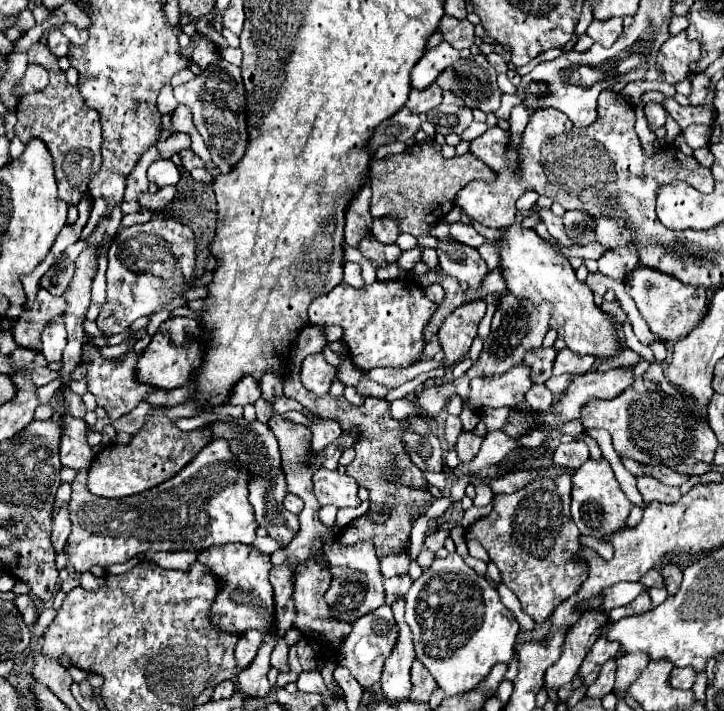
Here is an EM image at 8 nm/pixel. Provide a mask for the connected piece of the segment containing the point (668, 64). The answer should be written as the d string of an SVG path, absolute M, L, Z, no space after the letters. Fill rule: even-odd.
M679 32L677 36L669 36L665 44L659 50L657 56L657 70L661 74L661 80L675 84L689 76L689 62L699 60L701 46L695 40L687 40L685 32Z

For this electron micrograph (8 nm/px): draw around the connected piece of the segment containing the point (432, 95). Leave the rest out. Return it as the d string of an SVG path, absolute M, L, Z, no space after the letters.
M433 82L431 86L427 86L427 90L411 90L409 100L407 100L407 108L411 112L425 114L431 108L439 106L441 100L443 100L443 90L439 90L437 82Z

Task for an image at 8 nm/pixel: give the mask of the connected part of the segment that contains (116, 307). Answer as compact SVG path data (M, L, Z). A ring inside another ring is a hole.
M157 218L145 224L135 224L123 230L109 248L109 268L107 268L107 302L101 306L97 326L105 334L121 334L129 328L133 320L145 314L153 314L159 306L165 306L173 296L181 294L181 288L193 280L195 270L195 236L191 228L179 224L177 220Z

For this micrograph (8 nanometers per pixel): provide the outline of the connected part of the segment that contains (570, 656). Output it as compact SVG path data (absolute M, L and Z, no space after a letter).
M585 610L581 618L567 630L561 658L545 672L545 688L559 688L561 684L569 684L595 640L601 636L601 628L609 622L605 612Z

